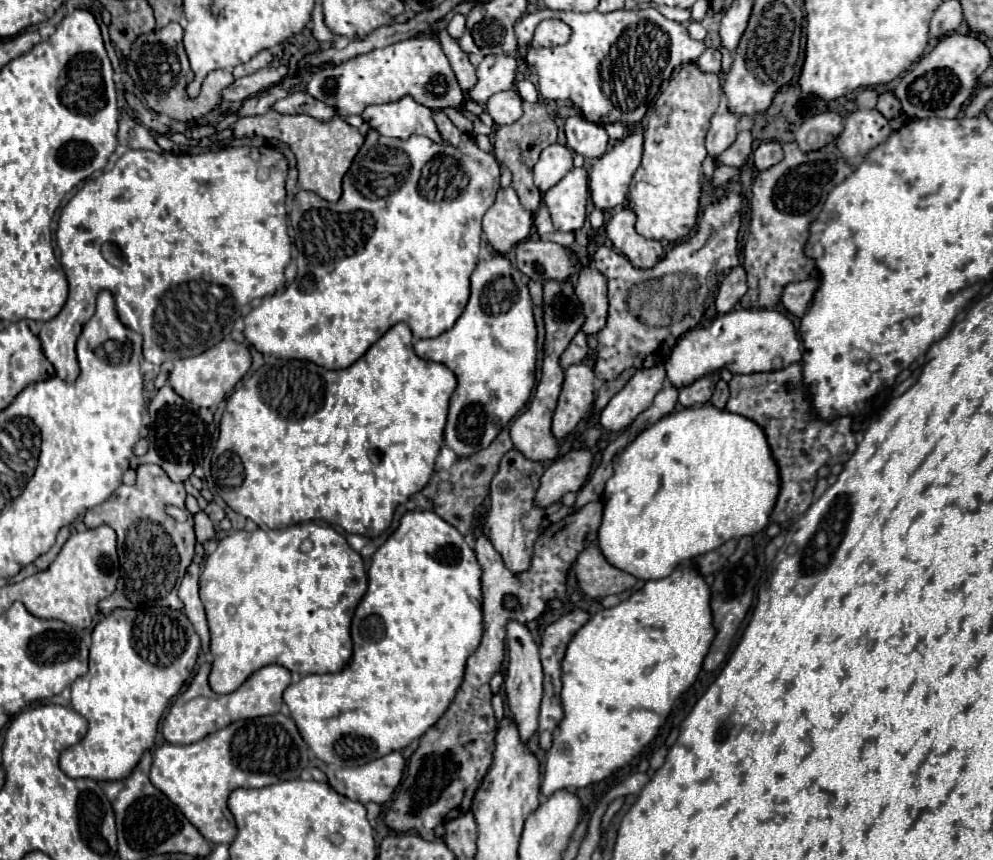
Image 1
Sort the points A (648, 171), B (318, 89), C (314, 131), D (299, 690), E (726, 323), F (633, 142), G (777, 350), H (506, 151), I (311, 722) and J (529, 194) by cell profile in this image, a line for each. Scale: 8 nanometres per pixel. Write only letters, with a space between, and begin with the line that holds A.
A
B
C
D I
E G
F
H J

